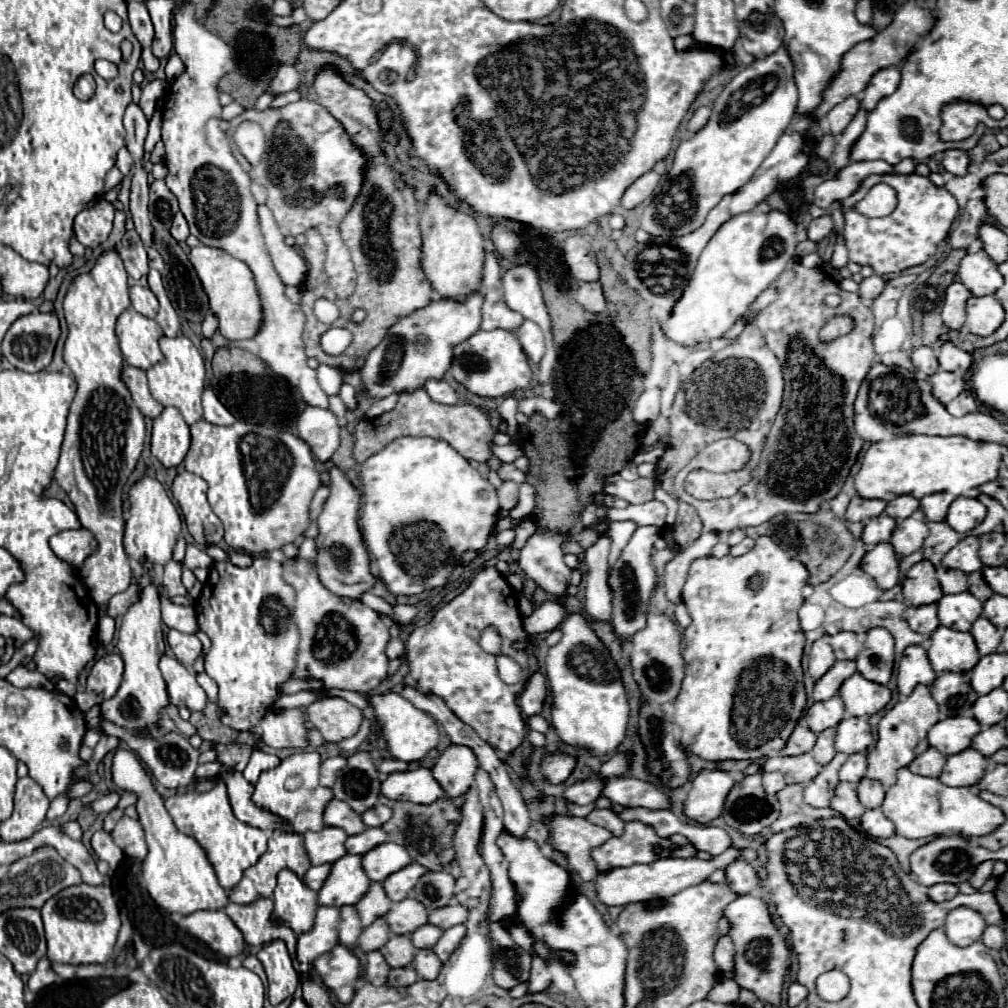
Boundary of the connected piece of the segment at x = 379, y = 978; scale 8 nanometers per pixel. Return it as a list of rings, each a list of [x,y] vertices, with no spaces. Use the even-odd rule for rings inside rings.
[[[372,951],[372,953],[368,953],[366,979],[368,979],[372,985],[386,985],[388,971],[390,971],[390,965],[386,963],[386,959],[382,957],[380,951]]]

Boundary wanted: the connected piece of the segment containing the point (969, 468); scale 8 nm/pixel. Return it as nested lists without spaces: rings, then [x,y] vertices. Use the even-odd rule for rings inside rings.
[[[902,435],[892,441],[872,443],[866,451],[860,471],[854,477],[854,487],[864,499],[892,501],[898,495],[914,495],[922,499],[932,493],[948,491],[962,495],[982,483],[994,481],[1002,463],[1002,445],[972,441],[968,437],[930,437]]]

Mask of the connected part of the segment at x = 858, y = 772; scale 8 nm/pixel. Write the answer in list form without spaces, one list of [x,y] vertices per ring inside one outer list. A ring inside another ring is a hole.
[[[854,753],[848,757],[848,761],[840,769],[840,781],[848,783],[858,783],[866,775],[866,755],[864,753]]]

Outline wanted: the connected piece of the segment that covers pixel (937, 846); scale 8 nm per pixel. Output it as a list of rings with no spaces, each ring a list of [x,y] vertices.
[[[952,835],[952,837],[936,837],[934,841],[918,847],[912,855],[910,855],[910,871],[916,875],[920,885],[936,885],[936,883],[954,883],[960,885],[964,881],[968,881],[974,873],[974,869],[992,859],[992,851],[982,849],[982,847],[972,847],[964,837],[960,835]]]

